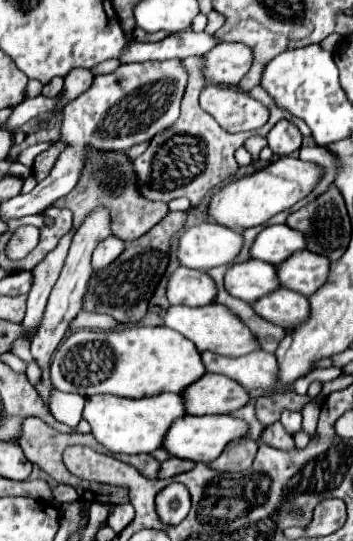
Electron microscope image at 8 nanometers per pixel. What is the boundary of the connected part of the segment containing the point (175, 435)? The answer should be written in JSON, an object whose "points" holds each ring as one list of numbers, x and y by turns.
{"points":[[182,415,168,427,162,449,166,449,172,457,178,457,178,459,190,459,194,463,210,463,224,451,224,447,232,439,244,437,246,433,248,433,246,423,242,419,236,419,230,415,206,415,206,417]]}

